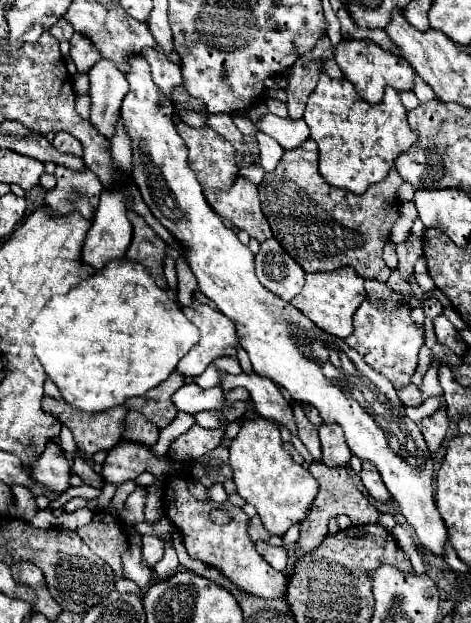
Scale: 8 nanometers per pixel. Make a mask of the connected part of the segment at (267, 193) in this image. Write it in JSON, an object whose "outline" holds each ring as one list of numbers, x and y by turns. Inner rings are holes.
{"outline":[[307,138,299,148,287,150,283,154,283,158,279,160,275,172,265,174,263,182,259,184,261,210,271,224,275,240,281,242,281,246,287,250,287,254,305,272,331,272,331,270,337,270,343,266,353,266,355,272,363,280,385,282,389,278,391,270,385,266,381,252,389,240,391,226,393,226,395,218,399,218,399,204,397,204,395,190,403,184,403,180,399,178,399,174,395,174,391,170,383,182,373,184,365,194,355,196,351,192,327,186,327,182,323,182,321,174,317,172,317,158,319,158,317,144,311,138]]}

